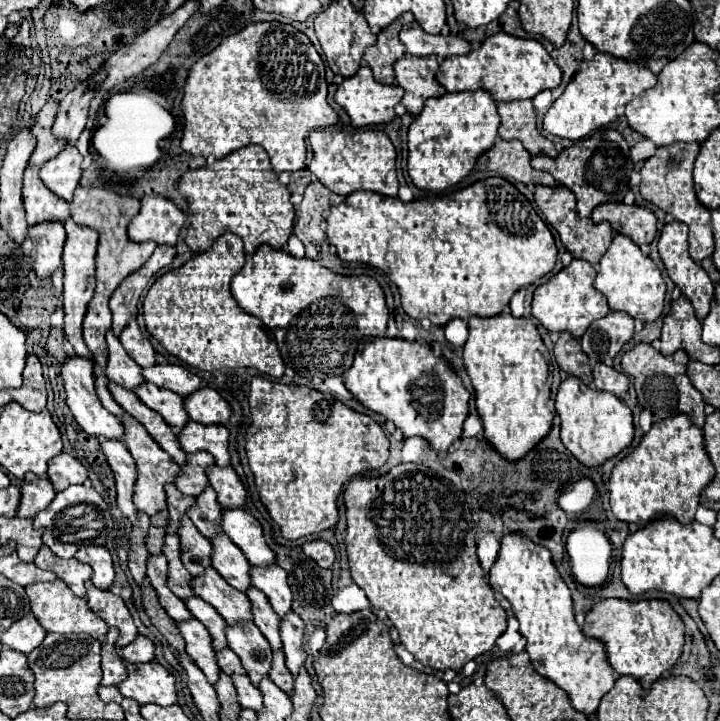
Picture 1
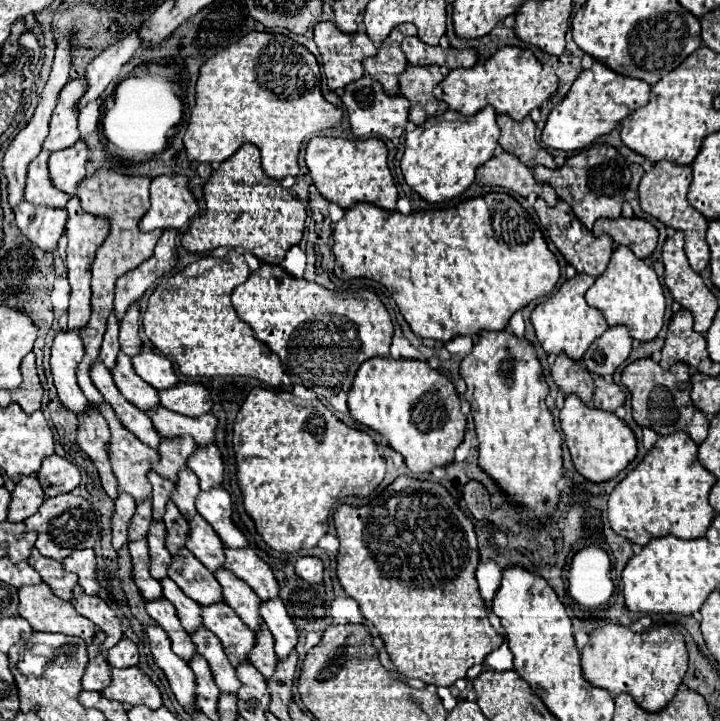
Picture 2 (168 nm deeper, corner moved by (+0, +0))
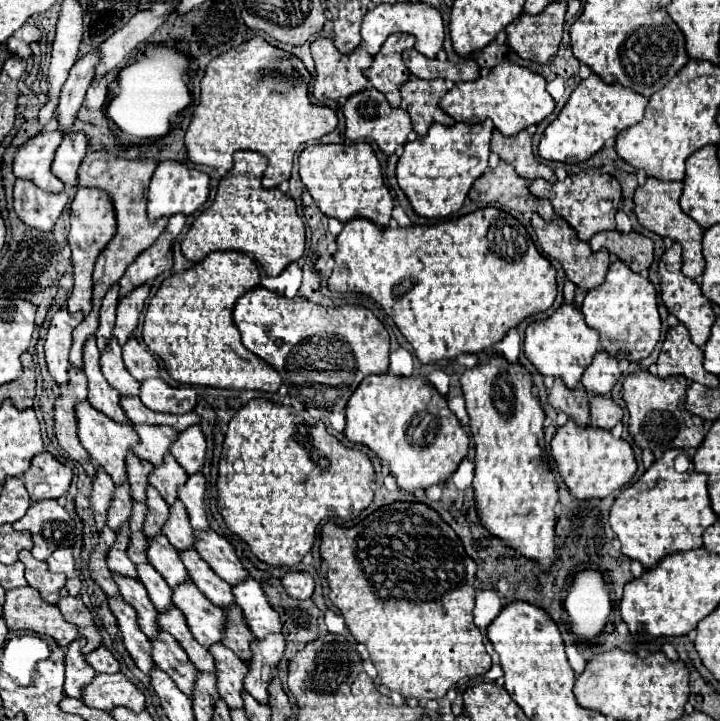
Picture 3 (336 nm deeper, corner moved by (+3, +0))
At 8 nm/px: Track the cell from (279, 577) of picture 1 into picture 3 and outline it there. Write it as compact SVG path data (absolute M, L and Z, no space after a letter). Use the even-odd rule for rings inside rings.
M196 531L194 535L196 535L196 551L200 553L202 559L206 559L206 563L214 569L218 577L228 581L230 585L248 579L248 571L238 559L234 545L226 537L214 531Z

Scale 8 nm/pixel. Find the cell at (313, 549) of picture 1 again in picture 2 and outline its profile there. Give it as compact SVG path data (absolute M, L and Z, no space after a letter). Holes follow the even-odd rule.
M299 557L295 561L295 573L307 583L323 583L323 563L317 557Z

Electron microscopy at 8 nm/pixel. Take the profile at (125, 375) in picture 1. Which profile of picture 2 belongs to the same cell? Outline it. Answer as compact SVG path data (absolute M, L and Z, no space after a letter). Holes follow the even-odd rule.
M115 313L109 315L107 321L107 331L103 337L103 345L101 345L101 361L107 365L107 369L113 369L113 363L117 359L119 353L119 341L117 341L117 333L119 333L119 321L115 317Z

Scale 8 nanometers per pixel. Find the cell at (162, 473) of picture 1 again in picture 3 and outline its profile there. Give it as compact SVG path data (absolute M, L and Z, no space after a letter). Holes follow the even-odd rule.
M88 401L76 405L76 419L78 419L78 437L84 449L90 453L90 459L98 463L112 479L114 483L124 483L128 481L128 471L126 471L126 455L132 451L132 445L138 443L138 435L132 425L120 425L94 409Z

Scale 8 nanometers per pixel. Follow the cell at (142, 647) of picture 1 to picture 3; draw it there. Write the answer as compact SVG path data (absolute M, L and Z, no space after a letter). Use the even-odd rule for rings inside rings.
M104 645L98 647L94 653L86 655L86 661L98 671L98 673L118 673L120 671L120 661L108 651Z

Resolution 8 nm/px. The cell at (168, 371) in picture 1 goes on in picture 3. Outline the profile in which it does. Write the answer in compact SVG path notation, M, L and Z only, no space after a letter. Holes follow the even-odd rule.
M134 337L122 347L122 355L124 355L126 369L130 371L130 375L136 381L142 381L142 379L150 379L150 377L158 377L160 375L158 361Z

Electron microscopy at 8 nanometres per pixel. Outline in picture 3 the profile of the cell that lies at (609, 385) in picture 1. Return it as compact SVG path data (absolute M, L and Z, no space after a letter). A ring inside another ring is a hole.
M592 395L590 397L590 425L612 429L622 419L622 407L606 395Z

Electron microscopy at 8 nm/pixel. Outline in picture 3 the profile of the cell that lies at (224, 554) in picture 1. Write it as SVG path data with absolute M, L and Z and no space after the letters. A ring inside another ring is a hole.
M180 501L170 507L170 519L162 527L162 533L178 551L194 549L194 529L190 527L190 517Z

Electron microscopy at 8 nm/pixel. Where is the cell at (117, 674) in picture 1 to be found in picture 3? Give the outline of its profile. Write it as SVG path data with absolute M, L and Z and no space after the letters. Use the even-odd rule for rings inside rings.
M76 639L74 643L70 643L68 651L66 651L66 681L64 681L64 693L68 697L80 697L86 683L90 683L90 679L94 679L96 671L94 667L90 667L82 655L82 647L86 645L86 639Z

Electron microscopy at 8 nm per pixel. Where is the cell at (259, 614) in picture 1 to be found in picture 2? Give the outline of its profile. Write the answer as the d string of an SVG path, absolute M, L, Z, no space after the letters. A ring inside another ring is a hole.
M219 567L213 575L223 589L223 601L245 621L247 627L257 631L263 621L257 611L257 603L261 603L261 599L257 599L257 595L253 595L253 591L249 591L249 587L245 587L245 583L225 567Z

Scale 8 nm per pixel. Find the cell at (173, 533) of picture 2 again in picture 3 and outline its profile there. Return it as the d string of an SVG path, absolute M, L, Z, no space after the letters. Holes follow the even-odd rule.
M148 487L148 517L144 523L144 535L148 539L152 539L154 535L162 533L162 527L166 523L166 519L170 517L170 507L166 505L166 501L162 499L162 495L158 495L158 491L154 487Z

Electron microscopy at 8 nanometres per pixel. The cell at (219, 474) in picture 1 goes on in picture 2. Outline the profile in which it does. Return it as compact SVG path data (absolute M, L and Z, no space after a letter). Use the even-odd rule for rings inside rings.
M209 443L207 447L197 447L189 457L187 467L199 477L199 487L203 491L209 487L221 487L223 461L215 443Z

